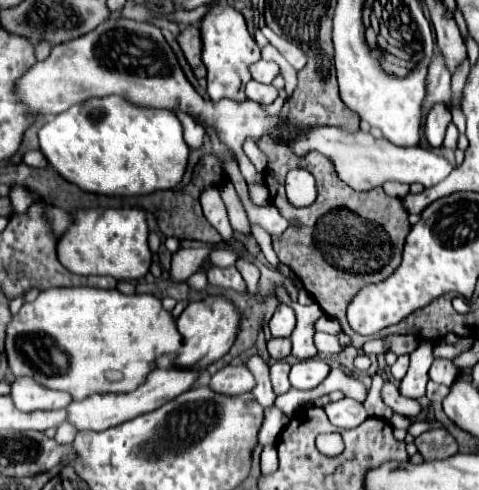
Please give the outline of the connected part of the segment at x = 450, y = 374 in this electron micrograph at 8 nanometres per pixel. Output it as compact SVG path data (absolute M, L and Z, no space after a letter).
M433 360L433 366L429 370L429 378L437 384L451 386L459 376L459 370L449 360Z

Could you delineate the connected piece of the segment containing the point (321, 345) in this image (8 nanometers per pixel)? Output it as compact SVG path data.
M317 332L313 340L315 340L315 346L317 346L319 354L337 354L337 352L341 352L341 346L339 346L337 338L331 336L331 334Z

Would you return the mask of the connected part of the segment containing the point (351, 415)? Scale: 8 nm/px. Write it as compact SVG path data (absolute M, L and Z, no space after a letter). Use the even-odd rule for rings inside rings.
M343 398L339 402L329 402L325 404L325 412L331 420L333 426L337 428L357 428L363 420L367 420L367 412L361 402L353 398Z

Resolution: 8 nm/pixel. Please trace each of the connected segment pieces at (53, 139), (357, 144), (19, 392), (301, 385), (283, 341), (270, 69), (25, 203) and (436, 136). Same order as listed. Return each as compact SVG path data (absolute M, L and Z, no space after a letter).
M123 96L89 98L53 116L39 130L39 146L47 162L85 192L137 196L173 188L185 172L189 146L171 110L135 106Z
M329 126L297 132L297 136L293 136L291 146L293 146L293 152L299 156L307 154L309 150L317 150L325 154L327 158L331 158L335 164L337 176L355 190L371 190L381 186L387 180L397 180L405 184L419 182L425 188L433 188L441 180L445 180L453 170L451 162L445 156L435 154L433 150L425 150L421 146L403 148L403 146L391 144L385 138L375 140L371 134L365 134L365 132L347 134L341 128L329 128Z
M17 378L11 384L9 394L21 412L33 412L33 410L59 410L67 408L71 402L71 396L59 390L49 390L45 386L39 386L31 378Z
M321 358L301 360L291 366L289 382L297 390L313 390L327 378L329 370L331 370L331 366Z
M271 338L267 342L267 350L273 360L283 360L291 354L291 340L289 338Z
M259 60L251 66L251 78L257 82L263 82L263 84L271 84L277 74L279 74L279 66L275 62Z
M13 186L9 200L13 206L13 214L25 214L27 208L33 204L33 196L23 186Z
M435 106L427 120L425 120L425 138L429 142L429 146L439 148L443 144L443 136L445 136L445 128L451 122L451 112L445 106Z

